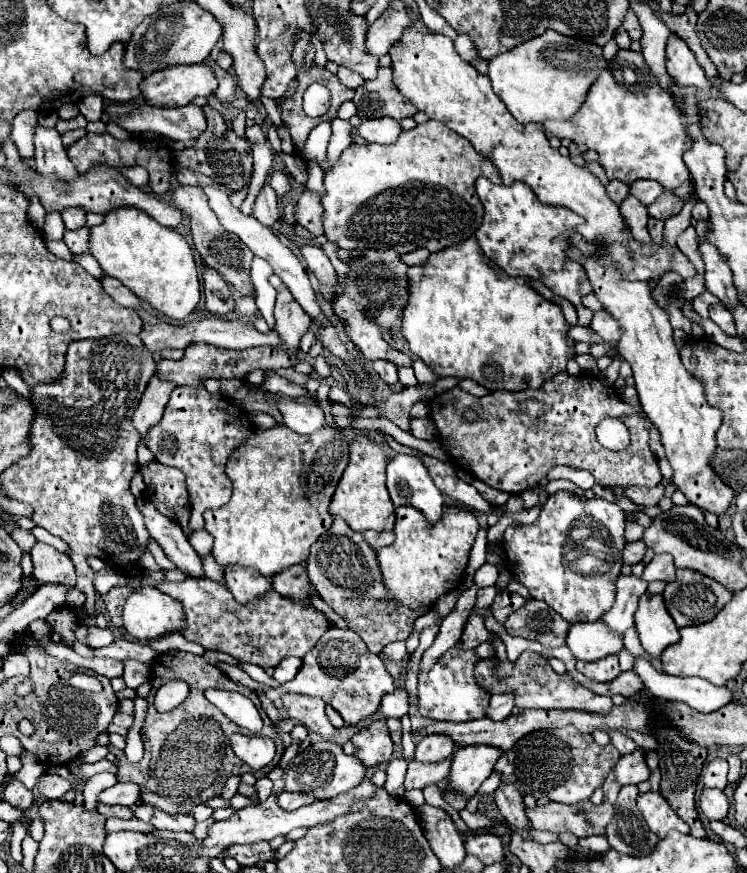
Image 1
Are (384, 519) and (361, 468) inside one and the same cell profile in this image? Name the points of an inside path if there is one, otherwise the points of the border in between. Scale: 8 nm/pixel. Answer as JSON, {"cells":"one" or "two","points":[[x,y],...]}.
{"cells":"one","points":[[368,475]]}

